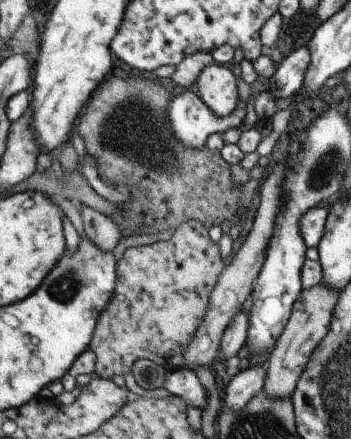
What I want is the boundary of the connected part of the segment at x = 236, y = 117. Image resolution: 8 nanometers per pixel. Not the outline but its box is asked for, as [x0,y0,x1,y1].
[166,89,245,149]

